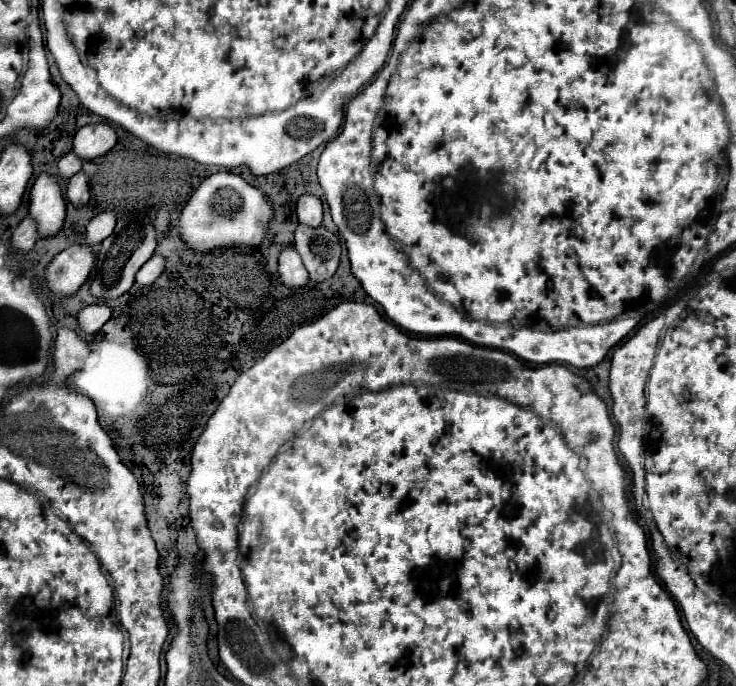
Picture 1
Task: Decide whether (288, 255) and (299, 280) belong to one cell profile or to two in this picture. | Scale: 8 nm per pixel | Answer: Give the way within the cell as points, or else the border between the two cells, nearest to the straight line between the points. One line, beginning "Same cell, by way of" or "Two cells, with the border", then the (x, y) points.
Same cell, by way of (288, 272)

